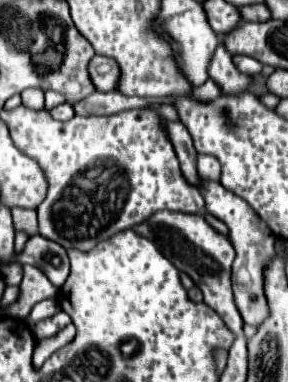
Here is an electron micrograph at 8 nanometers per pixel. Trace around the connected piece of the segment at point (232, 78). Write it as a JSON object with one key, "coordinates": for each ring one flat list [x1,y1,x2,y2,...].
{"coordinates":[[218,42,210,66,208,66,208,74,212,80,216,80,216,84,222,88,222,94,236,94,236,92,244,92,248,90,250,84,250,76,240,74,232,62,232,54,226,50,226,46,222,42]]}

